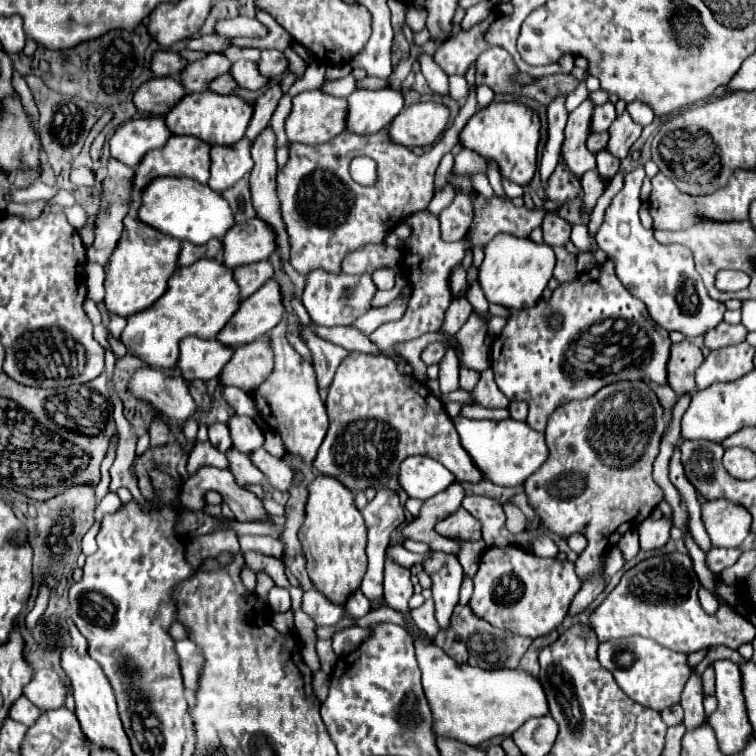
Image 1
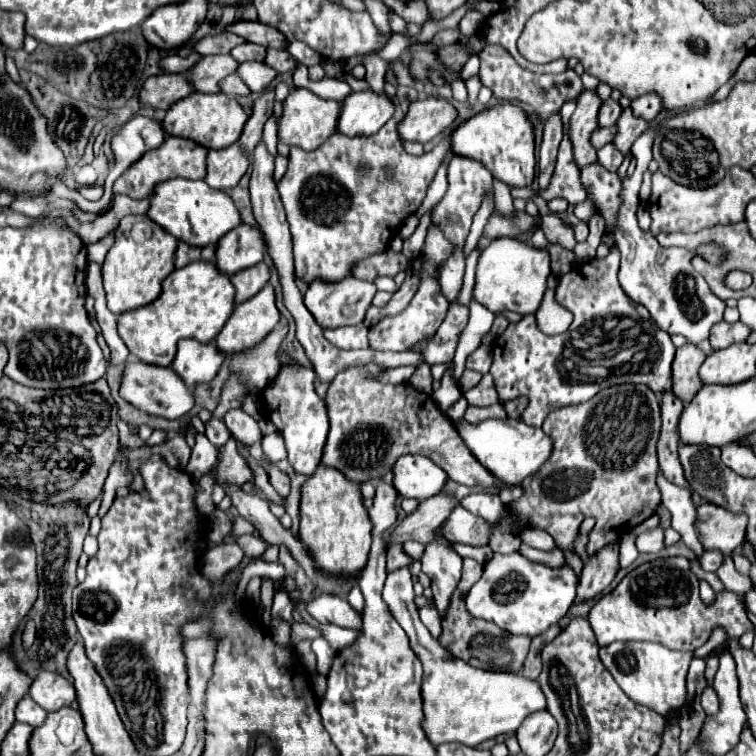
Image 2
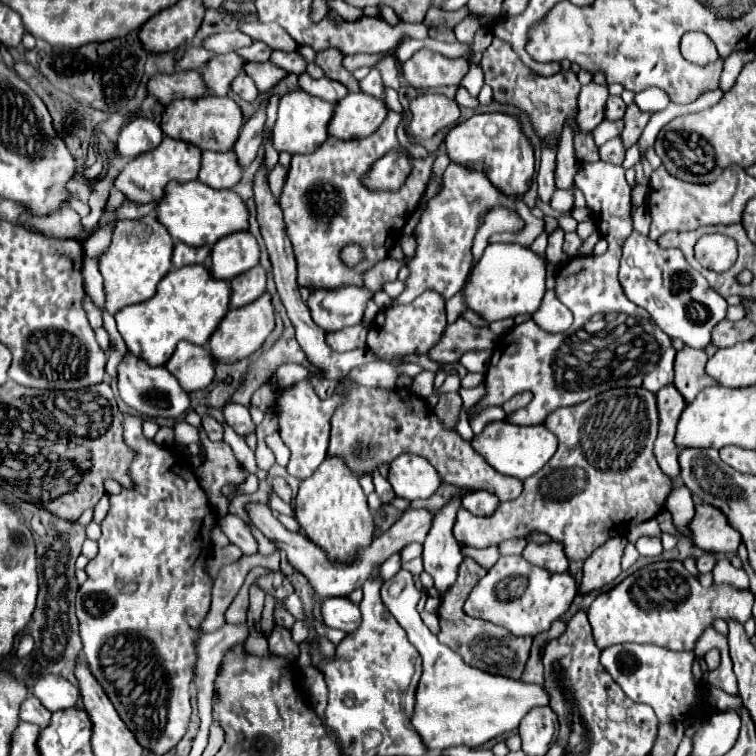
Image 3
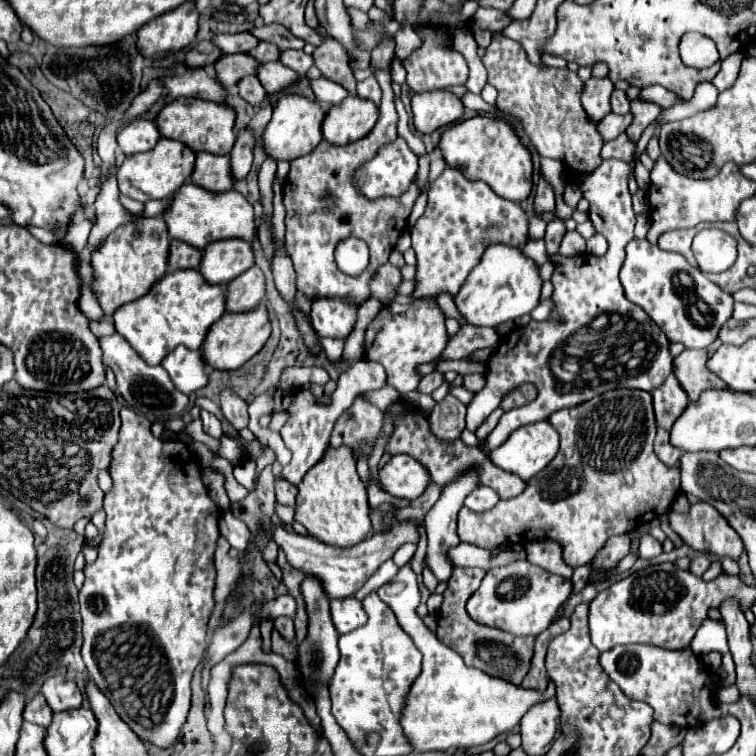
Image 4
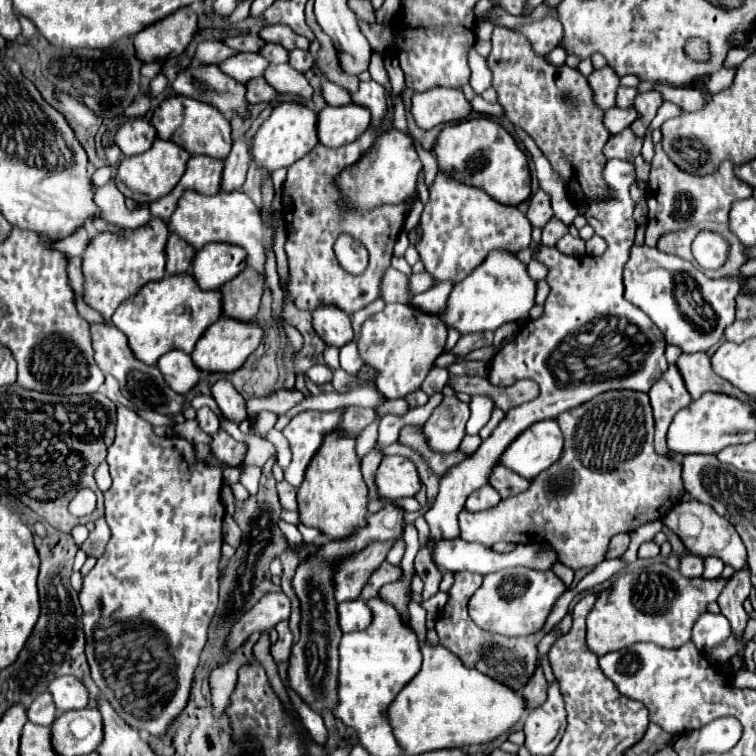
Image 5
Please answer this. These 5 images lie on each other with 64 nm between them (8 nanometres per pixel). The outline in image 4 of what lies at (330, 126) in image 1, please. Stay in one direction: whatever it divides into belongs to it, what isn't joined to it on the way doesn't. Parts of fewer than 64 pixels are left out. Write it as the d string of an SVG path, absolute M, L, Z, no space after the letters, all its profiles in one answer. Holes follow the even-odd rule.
M286 94L278 100L272 120L264 132L264 148L266 154L276 160L294 160L298 156L310 154L322 142L322 122L326 116L326 108L318 100L308 100L298 94Z

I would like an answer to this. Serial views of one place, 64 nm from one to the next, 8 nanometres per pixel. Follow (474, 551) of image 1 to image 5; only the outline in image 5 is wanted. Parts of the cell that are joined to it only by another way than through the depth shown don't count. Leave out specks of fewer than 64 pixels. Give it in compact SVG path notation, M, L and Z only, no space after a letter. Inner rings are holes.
M468 570L464 572L456 572L454 574L454 584L452 588L448 590L448 602L442 610L442 620L436 624L436 632L438 632L438 638L440 638L440 644L446 646L448 650L452 650L454 654L460 656L460 660L464 662L464 666L468 668L486 668L486 674L506 686L512 686L512 688L522 688L534 668L536 668L536 656L538 656L538 650L536 650L536 644L540 642L540 638L550 632L550 628L562 620L562 616L566 614L568 610L568 604L572 602L572 598L576 596L576 592L568 590L560 602L554 606L546 626L538 632L538 634L530 634L530 636L524 636L524 638L508 638L508 636L500 636L500 634L492 634L492 632L484 632L480 630L468 616L468 600L470 596L480 588L482 584L482 574L468 574Z

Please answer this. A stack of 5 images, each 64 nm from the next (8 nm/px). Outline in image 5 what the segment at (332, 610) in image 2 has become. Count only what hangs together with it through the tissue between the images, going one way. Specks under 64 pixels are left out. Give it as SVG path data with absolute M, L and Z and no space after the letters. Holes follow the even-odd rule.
M352 600L352 602L340 602L338 604L338 618L340 618L340 630L342 632L354 632L364 630L372 622L372 612L366 606L364 600Z

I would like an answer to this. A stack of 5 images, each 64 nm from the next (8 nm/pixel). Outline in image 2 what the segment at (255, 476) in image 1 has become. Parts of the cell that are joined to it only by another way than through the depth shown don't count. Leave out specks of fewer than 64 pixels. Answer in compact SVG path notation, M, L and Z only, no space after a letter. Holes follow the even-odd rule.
M228 440L226 446L220 448L220 464L212 468L212 472L216 472L216 478L220 482L230 482L238 486L254 478L254 472L250 470L246 458L236 448L236 440Z

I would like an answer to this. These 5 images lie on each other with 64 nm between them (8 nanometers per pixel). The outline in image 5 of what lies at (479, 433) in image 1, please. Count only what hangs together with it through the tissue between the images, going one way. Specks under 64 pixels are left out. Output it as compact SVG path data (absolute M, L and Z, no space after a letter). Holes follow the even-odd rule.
M542 420L524 430L500 456L500 464L532 480L562 454L562 432L556 420Z

